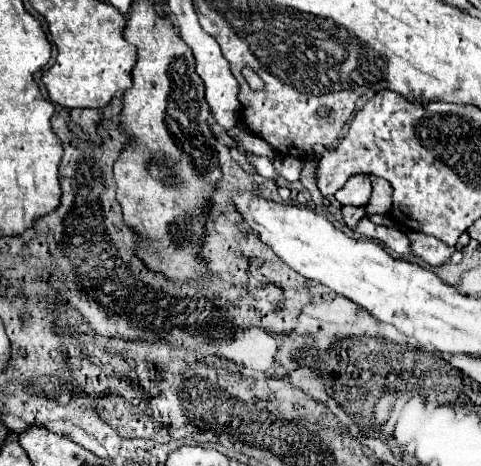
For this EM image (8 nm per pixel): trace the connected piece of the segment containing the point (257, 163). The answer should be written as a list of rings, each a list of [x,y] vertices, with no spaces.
[[[248,156],[248,162],[258,170],[260,176],[264,178],[270,178],[270,180],[276,180],[278,178],[278,172],[274,170],[274,164],[270,158],[256,158],[256,156]]]

